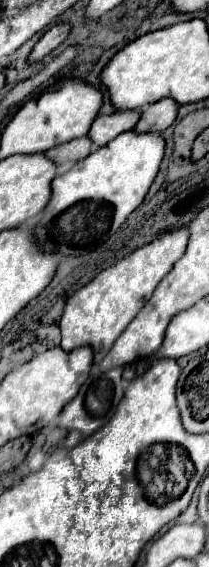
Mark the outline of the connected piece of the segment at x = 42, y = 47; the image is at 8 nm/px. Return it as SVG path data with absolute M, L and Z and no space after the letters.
M55 24L53 28L49 28L43 38L33 46L31 54L29 54L29 64L35 64L39 60L43 60L47 54L51 54L69 34L69 24Z

